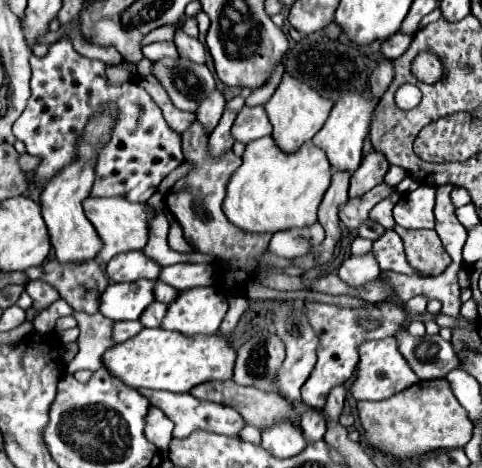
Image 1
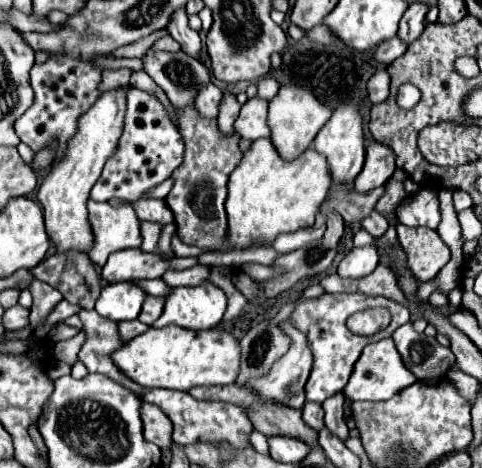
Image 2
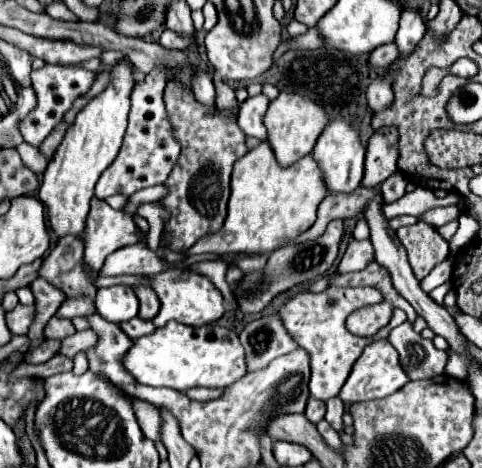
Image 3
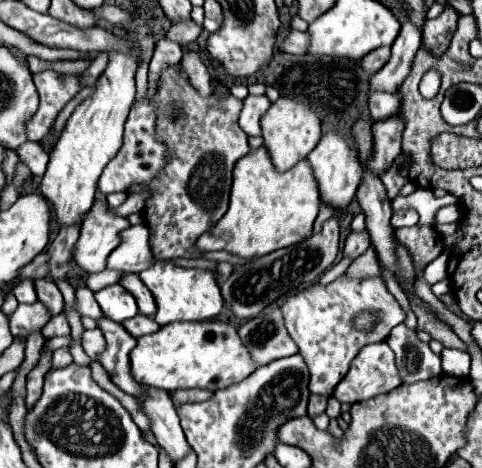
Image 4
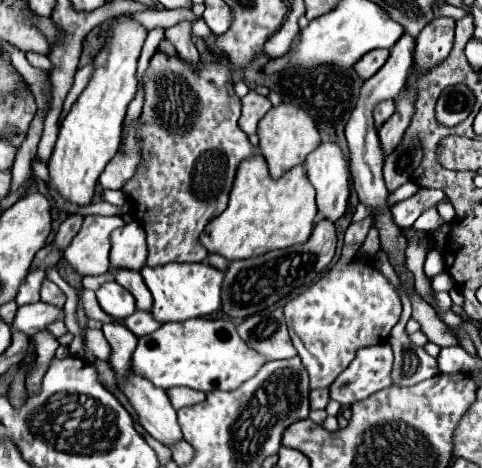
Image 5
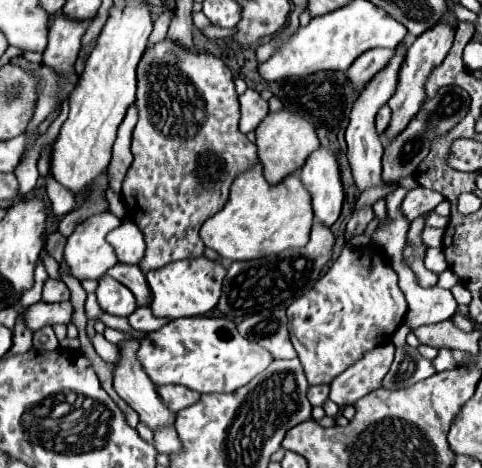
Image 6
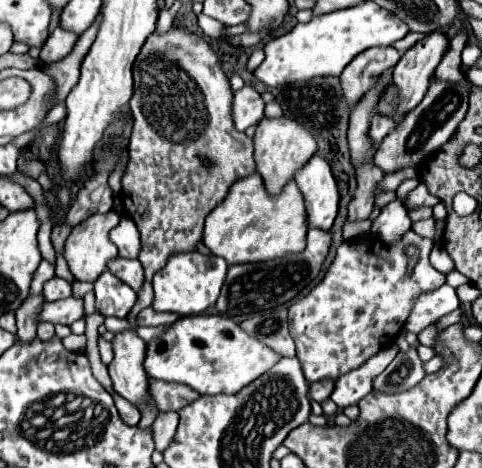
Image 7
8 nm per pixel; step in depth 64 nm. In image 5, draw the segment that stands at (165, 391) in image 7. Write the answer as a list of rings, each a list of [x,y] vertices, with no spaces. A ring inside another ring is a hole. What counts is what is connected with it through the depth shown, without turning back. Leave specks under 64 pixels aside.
[[[170,388],[168,398],[172,400],[172,406],[176,410],[180,410],[184,406],[192,406],[192,404],[202,402],[206,398],[206,394],[200,390],[192,390],[192,388]]]

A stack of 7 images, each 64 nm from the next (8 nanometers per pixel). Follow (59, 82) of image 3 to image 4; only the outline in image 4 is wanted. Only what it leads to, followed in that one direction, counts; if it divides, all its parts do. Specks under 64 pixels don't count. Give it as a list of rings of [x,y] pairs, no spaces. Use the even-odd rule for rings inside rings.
[[[44,70],[40,74],[34,74],[34,84],[40,94],[40,108],[28,120],[26,136],[30,142],[42,142],[60,110],[82,90],[82,82],[76,74],[58,74],[54,70]]]

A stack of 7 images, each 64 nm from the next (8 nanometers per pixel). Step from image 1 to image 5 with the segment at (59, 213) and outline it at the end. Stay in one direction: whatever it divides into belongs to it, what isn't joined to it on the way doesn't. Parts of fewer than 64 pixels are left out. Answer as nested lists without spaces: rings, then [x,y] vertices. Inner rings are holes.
[[[118,16],[112,22],[106,44],[94,58],[96,70],[86,90],[78,96],[72,110],[60,124],[60,134],[48,162],[48,188],[58,192],[68,204],[88,206],[92,202],[100,172],[120,148],[126,110],[136,94],[136,64],[146,34],[148,30],[130,18]]]

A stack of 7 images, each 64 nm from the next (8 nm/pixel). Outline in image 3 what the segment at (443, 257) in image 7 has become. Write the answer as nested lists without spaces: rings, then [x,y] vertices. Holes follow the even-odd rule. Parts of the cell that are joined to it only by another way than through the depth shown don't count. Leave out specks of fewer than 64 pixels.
[[[446,260],[444,264],[438,264],[438,266],[424,278],[424,282],[420,282],[420,284],[422,284],[422,290],[424,290],[426,294],[430,294],[438,284],[446,282],[450,276],[452,276],[452,266],[450,266],[450,262]]]

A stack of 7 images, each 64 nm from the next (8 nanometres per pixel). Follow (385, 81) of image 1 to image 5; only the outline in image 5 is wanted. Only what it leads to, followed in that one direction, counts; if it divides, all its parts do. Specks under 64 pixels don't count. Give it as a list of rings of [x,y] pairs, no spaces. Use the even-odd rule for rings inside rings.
[[[382,100],[374,106],[374,122],[376,126],[384,124],[392,114],[396,112],[396,102],[394,100]]]

